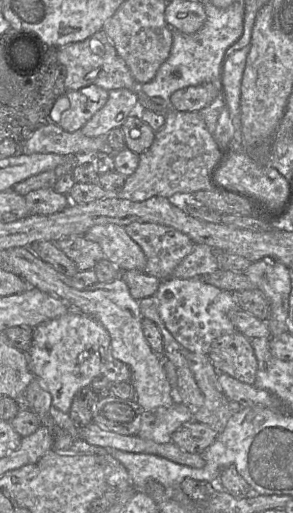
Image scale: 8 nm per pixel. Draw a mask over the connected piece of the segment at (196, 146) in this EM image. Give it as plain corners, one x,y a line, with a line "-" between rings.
174,109
166,115
165,125
156,132
152,146
139,156
138,168
127,177
118,194
122,199
145,201
159,196
184,201
198,191
213,190
210,176
224,155
200,112

